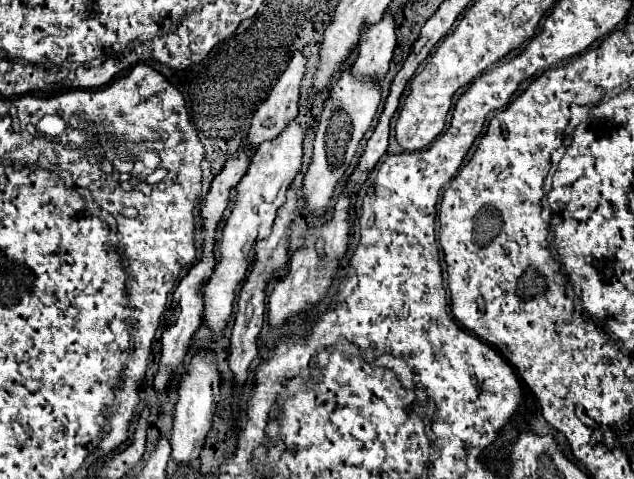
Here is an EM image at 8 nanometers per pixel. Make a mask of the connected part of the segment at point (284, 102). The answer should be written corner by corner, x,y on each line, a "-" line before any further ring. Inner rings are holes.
297,50
281,74
279,82
273,86
269,98
259,106
251,120
249,134
245,138
245,148
255,150
261,142
277,138
291,120
297,116
299,84
305,76
305,56

